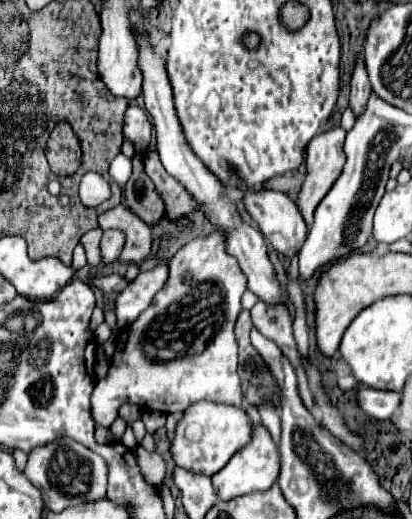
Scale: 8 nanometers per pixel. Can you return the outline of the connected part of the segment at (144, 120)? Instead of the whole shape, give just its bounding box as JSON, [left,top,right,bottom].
[124,104,152,154]

